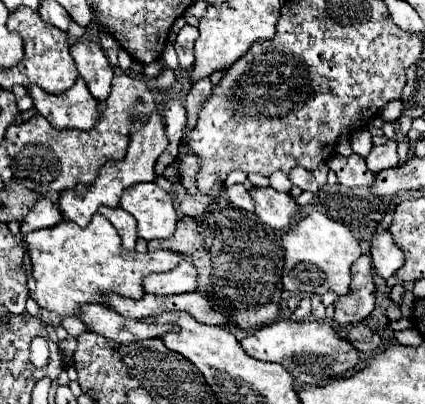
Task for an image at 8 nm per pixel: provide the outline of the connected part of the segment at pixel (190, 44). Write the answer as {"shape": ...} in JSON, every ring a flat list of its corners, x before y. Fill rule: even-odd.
{"shape":[[184,26,178,36,176,36,176,54,178,54,178,60,180,60,180,66,182,68,192,68,194,64,194,42,198,38,198,28,194,26]]}

